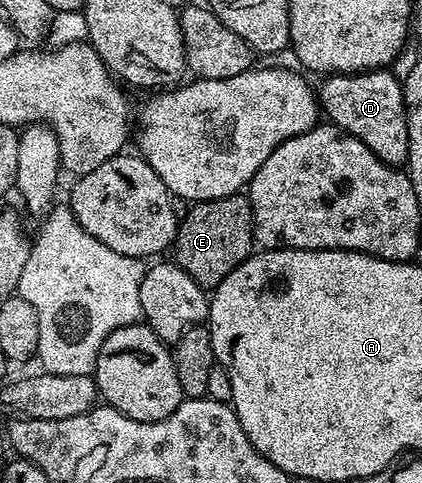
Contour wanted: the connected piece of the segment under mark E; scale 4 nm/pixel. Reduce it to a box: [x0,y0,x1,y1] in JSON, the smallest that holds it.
[171,193,254,289]

